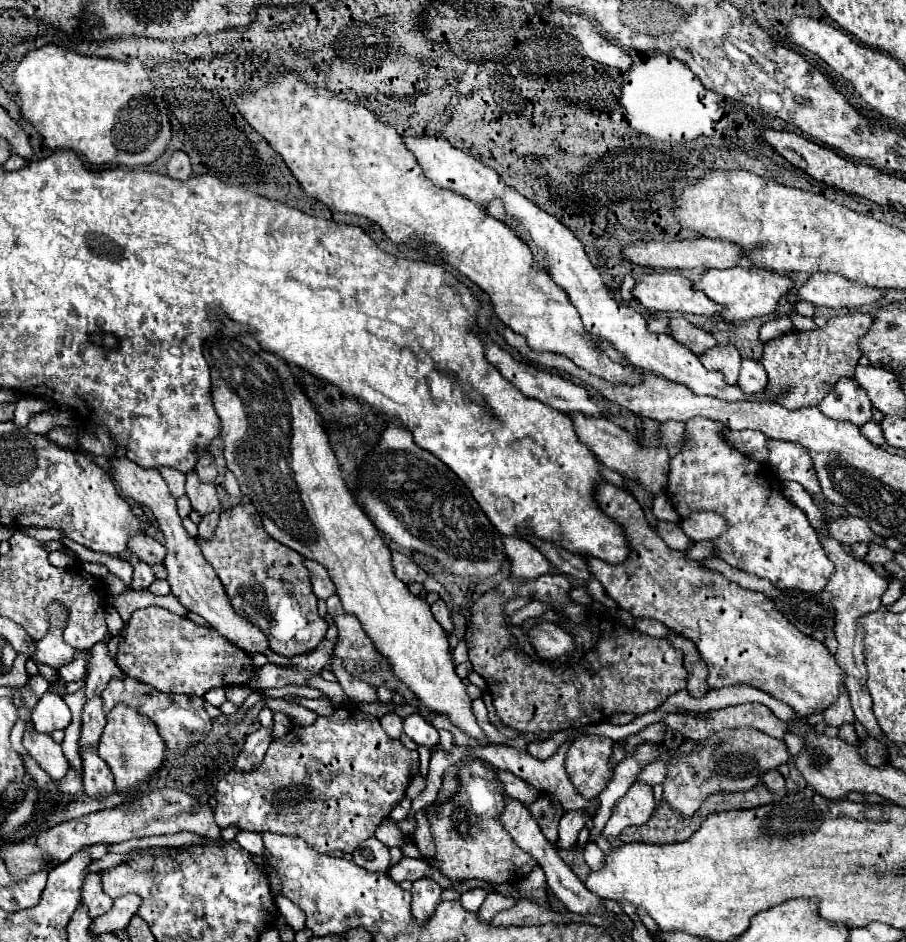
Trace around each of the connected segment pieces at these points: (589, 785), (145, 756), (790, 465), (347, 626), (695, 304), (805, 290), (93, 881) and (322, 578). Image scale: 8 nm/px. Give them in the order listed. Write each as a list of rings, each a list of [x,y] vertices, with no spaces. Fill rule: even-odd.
[[[598,735],[578,737],[566,755],[566,773],[580,795],[586,799],[598,797],[608,785],[614,769],[608,767],[614,741]]]
[[[116,705],[112,711],[106,713],[106,727],[98,743],[98,755],[110,765],[114,773],[114,783],[118,793],[124,793],[132,787],[138,787],[142,781],[148,779],[156,769],[162,767],[164,761],[164,739],[158,733],[158,727],[146,715],[130,709],[128,705]]]
[[[770,439],[766,449],[770,453],[772,471],[778,475],[778,479],[800,483],[812,497],[820,493],[820,483],[816,479],[812,459],[798,443]]]
[[[338,615],[334,617],[338,627],[338,645],[334,649],[334,657],[340,659],[364,659],[364,661],[380,661],[382,655],[376,651],[372,639],[362,629],[360,621],[354,615]]]
[[[652,273],[642,283],[636,283],[632,293],[650,311],[680,311],[680,313],[694,313],[704,317],[718,317],[720,311],[724,309],[718,303],[710,301],[702,291],[696,291],[690,279],[676,273]]]
[[[814,273],[800,289],[798,297],[814,305],[832,307],[832,309],[854,309],[880,301],[886,295],[886,289],[868,287],[856,281],[848,281],[844,275],[836,273]]]
[[[90,873],[88,879],[84,879],[84,891],[80,899],[88,907],[88,915],[92,915],[92,919],[104,915],[112,907],[112,899],[102,891],[100,873]]]
[[[304,561],[306,569],[310,571],[310,579],[312,579],[312,587],[314,587],[314,595],[318,599],[328,599],[330,595],[334,595],[334,583],[328,575],[328,571],[324,567],[320,567],[318,563],[314,561]]]

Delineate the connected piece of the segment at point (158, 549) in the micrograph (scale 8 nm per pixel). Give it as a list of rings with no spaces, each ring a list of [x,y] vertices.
[[[136,533],[132,535],[132,539],[128,539],[128,547],[132,553],[138,555],[140,561],[154,565],[154,563],[162,563],[166,557],[166,549],[164,545],[160,545],[156,539],[152,539],[146,533]]]

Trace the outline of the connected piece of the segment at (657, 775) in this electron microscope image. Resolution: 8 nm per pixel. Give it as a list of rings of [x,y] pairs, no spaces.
[[[656,760],[655,762],[646,765],[646,767],[639,773],[636,781],[652,786],[661,784],[665,778],[666,770],[666,762],[662,760]]]

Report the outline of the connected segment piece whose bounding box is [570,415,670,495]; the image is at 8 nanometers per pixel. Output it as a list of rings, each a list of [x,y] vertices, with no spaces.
[[[570,415],[570,419],[574,423],[574,431],[576,431],[578,439],[584,445],[588,445],[590,451],[594,451],[594,455],[600,463],[604,463],[606,467],[610,467],[610,469],[638,481],[640,485],[648,487],[648,491],[652,495],[660,495],[666,491],[670,455],[664,447],[642,447],[638,439],[634,439],[630,433],[626,433],[624,429],[620,429],[618,425],[610,423],[604,417],[588,419],[588,415]]]

